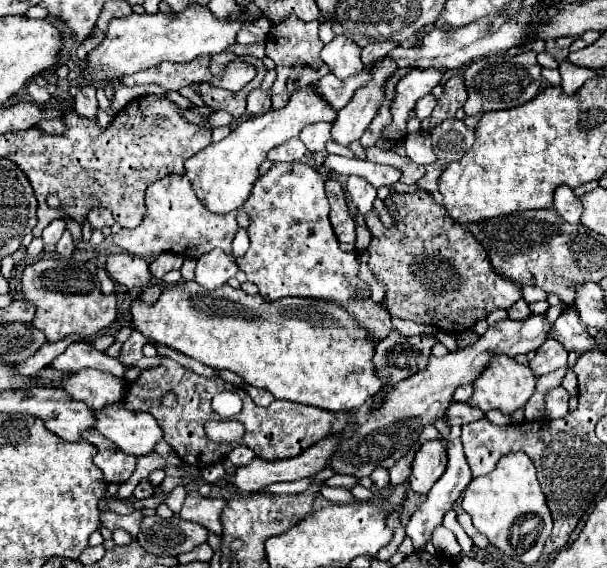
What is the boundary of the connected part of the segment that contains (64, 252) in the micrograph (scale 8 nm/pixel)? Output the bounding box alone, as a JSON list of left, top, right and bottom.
[56,230,74,258]

